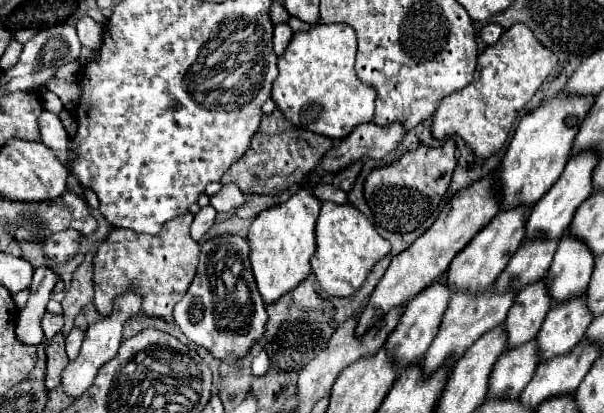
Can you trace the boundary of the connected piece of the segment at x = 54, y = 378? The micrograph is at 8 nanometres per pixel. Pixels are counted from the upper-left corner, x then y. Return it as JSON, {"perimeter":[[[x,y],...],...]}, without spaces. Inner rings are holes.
{"perimeter":[[[57,334],[49,344],[47,344],[47,376],[45,384],[49,390],[57,388],[61,384],[61,372],[63,366],[67,366],[69,358],[65,352],[65,336]]]}

